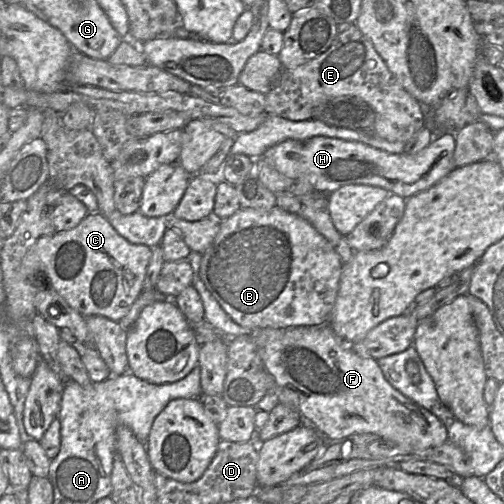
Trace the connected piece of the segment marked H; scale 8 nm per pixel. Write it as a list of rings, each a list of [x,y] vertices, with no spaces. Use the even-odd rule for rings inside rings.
[[[455,133],[437,135],[426,148],[415,155],[390,154],[359,142],[313,137],[278,143],[267,149],[260,159],[284,176],[309,184],[312,191],[329,195],[346,185],[370,185],[408,199],[429,189],[455,169],[455,146]]]

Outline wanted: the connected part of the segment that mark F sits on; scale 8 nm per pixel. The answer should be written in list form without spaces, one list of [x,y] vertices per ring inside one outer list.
[[[328,324],[286,328],[258,328],[249,332],[256,343],[266,370],[278,387],[296,394],[303,423],[312,425],[329,442],[337,442],[354,434],[372,433],[399,447],[424,450],[448,440],[445,425],[431,412],[407,398],[385,379],[378,362],[361,357],[342,342]]]

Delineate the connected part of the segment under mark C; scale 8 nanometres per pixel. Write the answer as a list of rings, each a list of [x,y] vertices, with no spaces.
[[[92,212],[70,230],[38,238],[24,256],[21,268],[29,280],[43,275],[49,285],[84,317],[99,315],[118,322],[142,292],[151,256],[152,249],[149,246],[130,243],[118,234],[106,217],[99,212]]]

